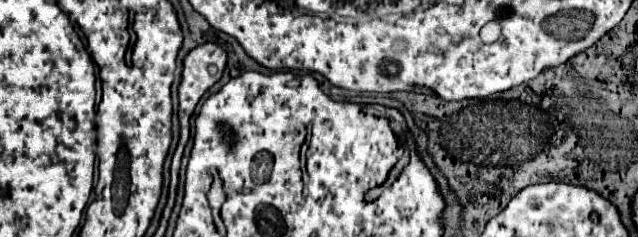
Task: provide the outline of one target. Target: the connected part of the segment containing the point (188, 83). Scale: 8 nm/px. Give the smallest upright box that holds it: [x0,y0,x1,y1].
[179,43,227,147]

